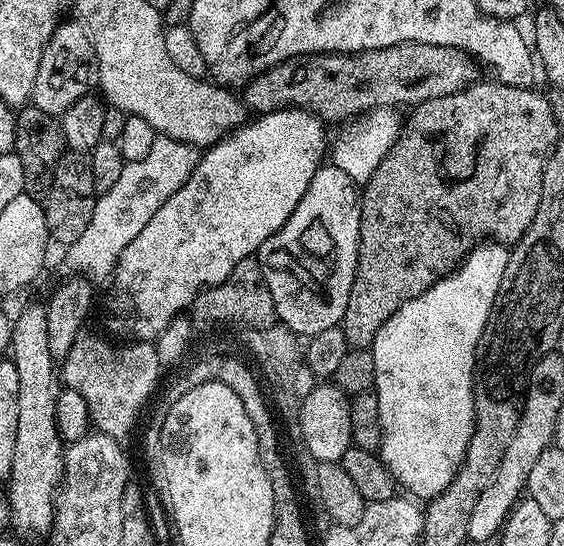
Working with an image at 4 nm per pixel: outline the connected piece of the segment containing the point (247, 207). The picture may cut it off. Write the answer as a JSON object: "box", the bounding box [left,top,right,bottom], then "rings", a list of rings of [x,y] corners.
{"box":[109,107,327,341],"rings":[[[288,107],[282,111],[257,115],[246,122],[244,127],[237,128],[226,139],[221,139],[214,147],[208,148],[198,158],[191,177],[187,177],[184,185],[175,193],[171,193],[171,197],[167,197],[167,201],[163,201],[163,205],[159,205],[155,217],[151,217],[151,221],[147,221],[147,225],[139,233],[139,237],[135,237],[135,241],[131,241],[131,245],[127,245],[127,249],[119,257],[117,268],[113,270],[111,276],[113,288],[109,291],[109,311],[121,322],[122,329],[129,334],[129,337],[137,341],[156,340],[157,334],[163,329],[167,329],[167,325],[174,317],[189,309],[202,291],[227,281],[227,277],[231,277],[231,273],[235,269],[235,265],[239,265],[239,261],[256,256],[263,241],[267,241],[267,237],[275,234],[289,220],[291,213],[295,213],[295,205],[299,205],[299,201],[303,201],[303,193],[307,193],[307,185],[311,185],[315,173],[326,162],[325,131],[327,131],[326,124],[316,119],[311,112],[300,111],[297,107]]]}

